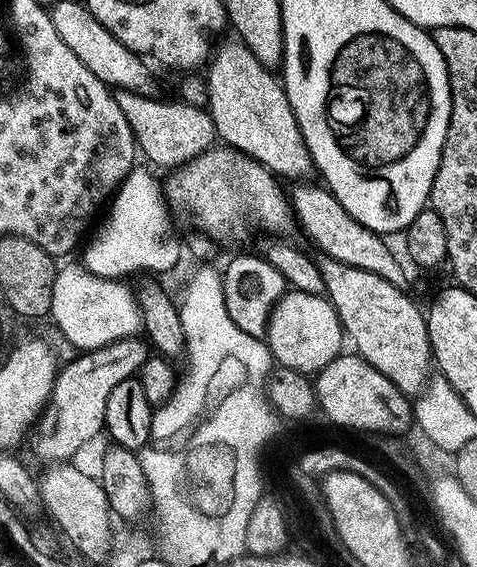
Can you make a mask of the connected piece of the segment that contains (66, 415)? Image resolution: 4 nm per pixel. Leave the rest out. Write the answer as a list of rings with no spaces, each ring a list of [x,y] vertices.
[[[134,336],[118,339],[96,350],[84,350],[71,363],[62,363],[51,389],[51,399],[43,407],[29,438],[32,452],[43,464],[74,459],[81,444],[104,433],[109,394],[126,378],[136,377],[148,356],[148,343]]]

